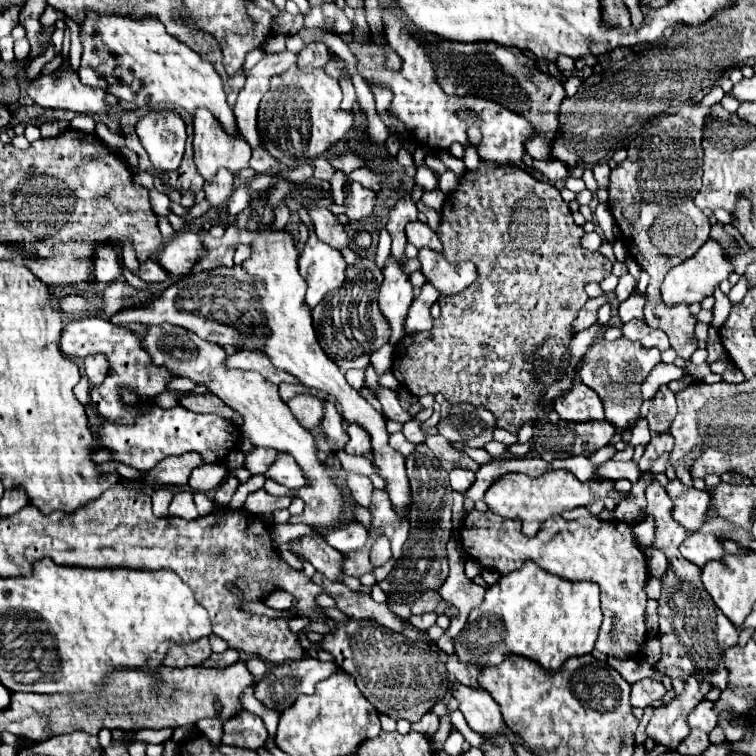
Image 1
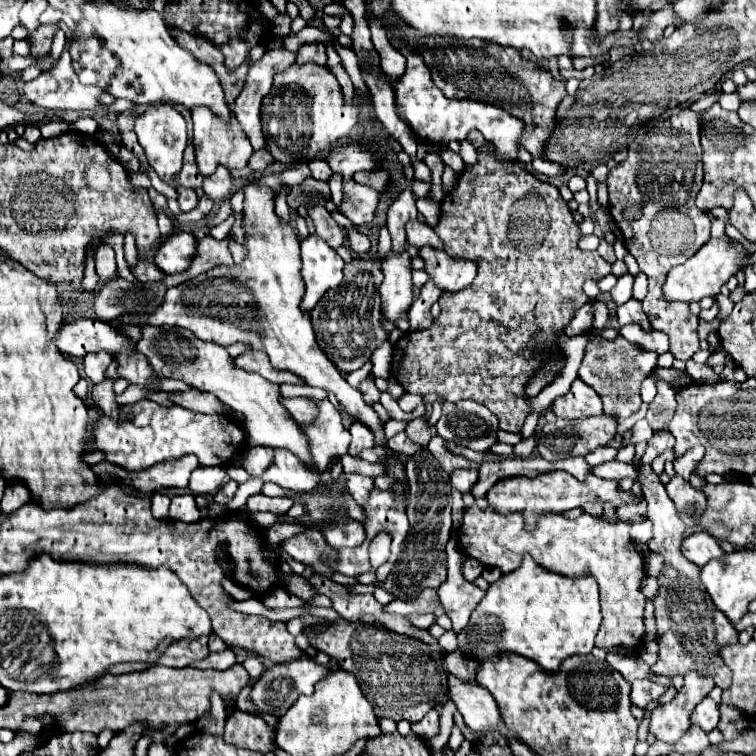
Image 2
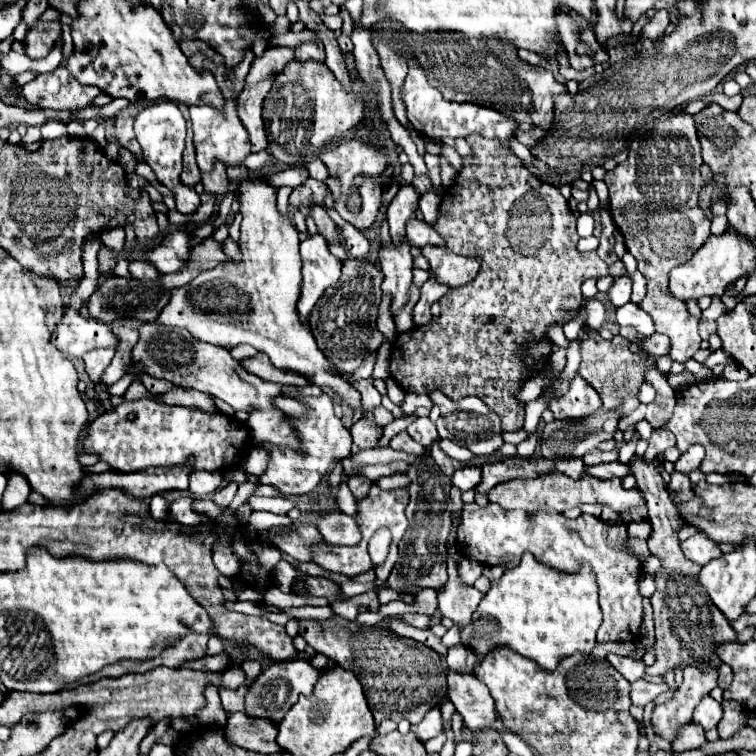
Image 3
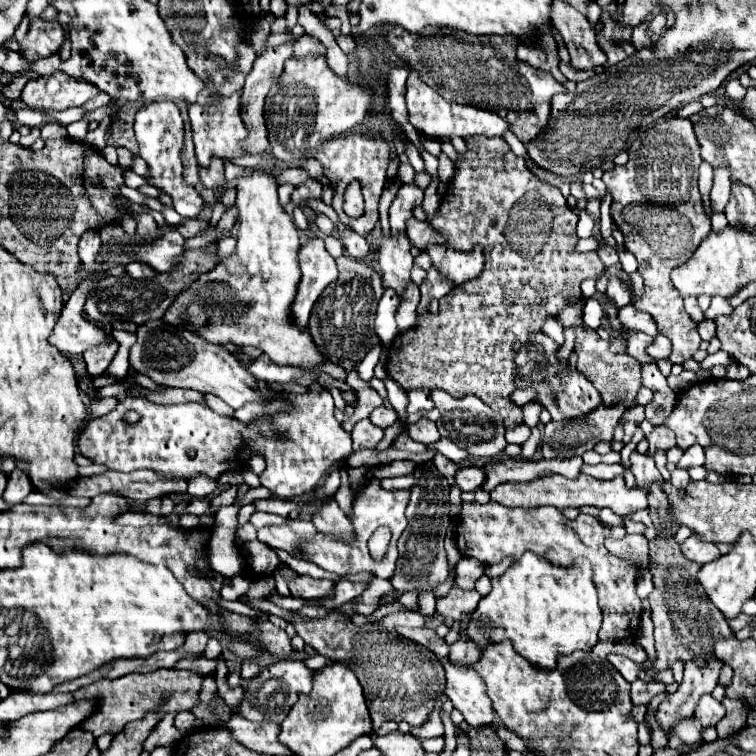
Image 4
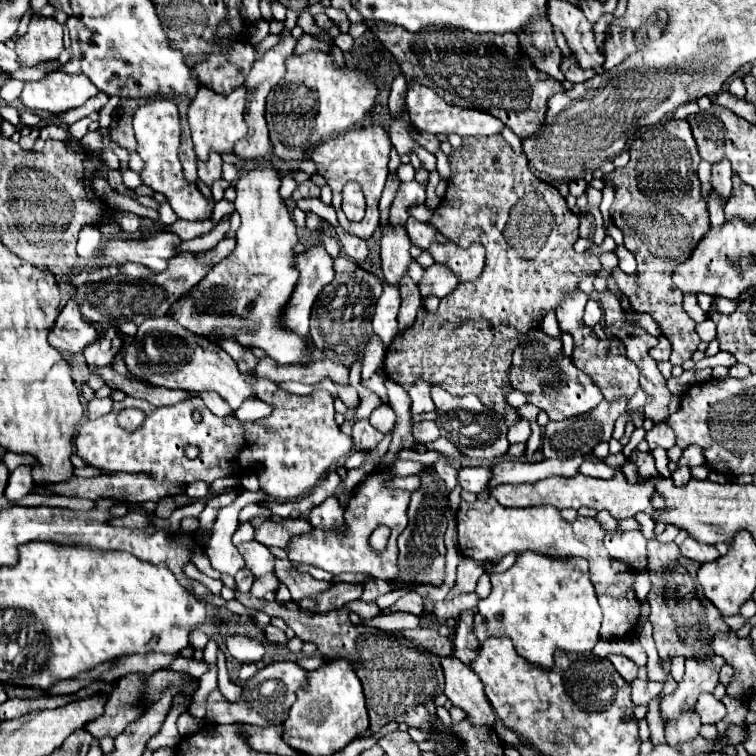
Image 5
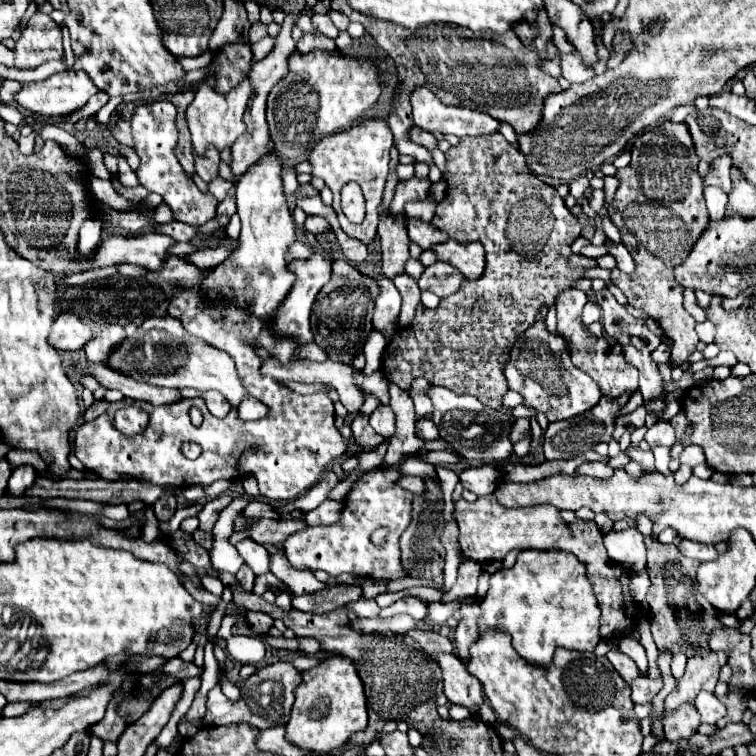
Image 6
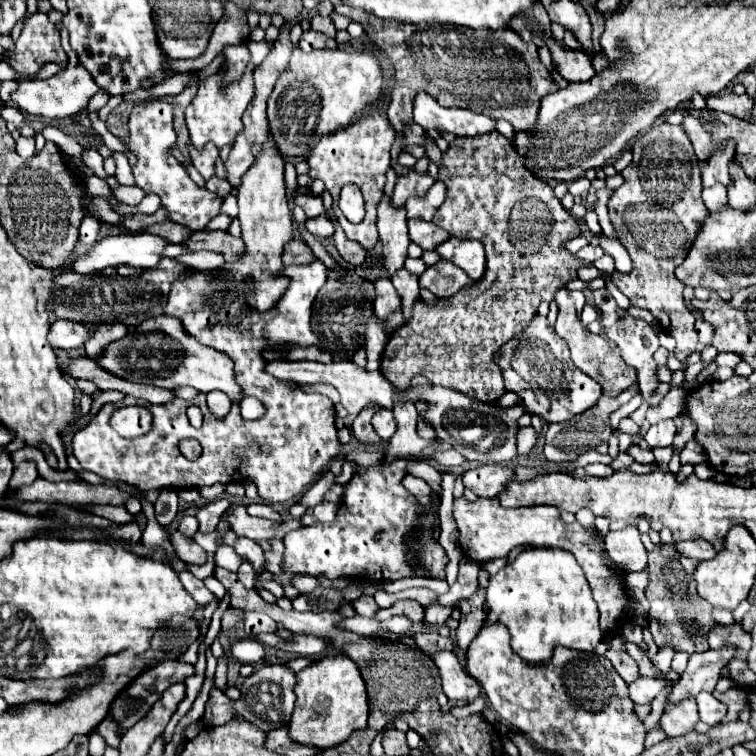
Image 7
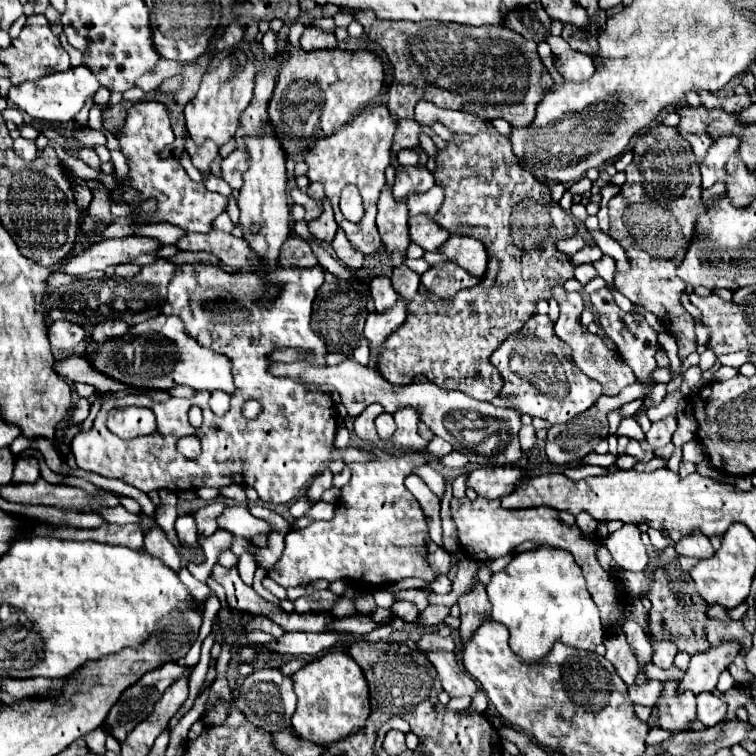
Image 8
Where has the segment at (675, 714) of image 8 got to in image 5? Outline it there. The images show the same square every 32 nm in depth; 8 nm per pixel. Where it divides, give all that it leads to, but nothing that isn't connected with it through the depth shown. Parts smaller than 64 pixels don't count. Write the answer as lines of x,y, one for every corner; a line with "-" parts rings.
694,710
680,712
676,718
666,722
666,740
670,746
678,746
678,742
690,742
694,736
698,736
700,726
700,716

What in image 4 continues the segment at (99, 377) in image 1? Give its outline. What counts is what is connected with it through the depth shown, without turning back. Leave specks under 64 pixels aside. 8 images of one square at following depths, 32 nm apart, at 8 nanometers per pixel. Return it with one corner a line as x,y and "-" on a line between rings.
114,338
108,340
108,342
104,342
104,344
98,344
98,346
88,348
84,352
84,360
86,360
88,372
92,376
102,374
110,366
110,362
112,362
112,358
114,358
116,352
118,352
118,342

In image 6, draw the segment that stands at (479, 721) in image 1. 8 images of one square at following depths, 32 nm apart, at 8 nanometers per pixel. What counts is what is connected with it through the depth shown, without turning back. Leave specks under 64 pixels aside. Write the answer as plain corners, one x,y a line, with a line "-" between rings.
438,654
436,656
438,666
442,668
442,680
444,680
444,694
452,704
460,704
466,708
480,706
476,716
480,720
492,724
492,708
484,700
482,684
472,676
466,668
466,664
460,662
458,656
454,654

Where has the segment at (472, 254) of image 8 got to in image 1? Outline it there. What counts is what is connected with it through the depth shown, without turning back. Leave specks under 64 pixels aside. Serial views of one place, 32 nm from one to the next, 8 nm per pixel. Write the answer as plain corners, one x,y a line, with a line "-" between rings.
422,248
418,254
418,260
422,262
422,272
426,274
428,282
434,284
434,288
442,294
456,294
468,288
476,280
476,266
470,262
448,262
444,254
434,252
430,248

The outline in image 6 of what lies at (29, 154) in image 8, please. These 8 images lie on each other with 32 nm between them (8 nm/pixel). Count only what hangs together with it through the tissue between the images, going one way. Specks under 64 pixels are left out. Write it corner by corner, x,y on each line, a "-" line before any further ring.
34,131
30,136
20,136
20,138
18,138
18,148
20,148
20,152
22,152
24,156
28,156
28,154
34,152
36,135
37,133

